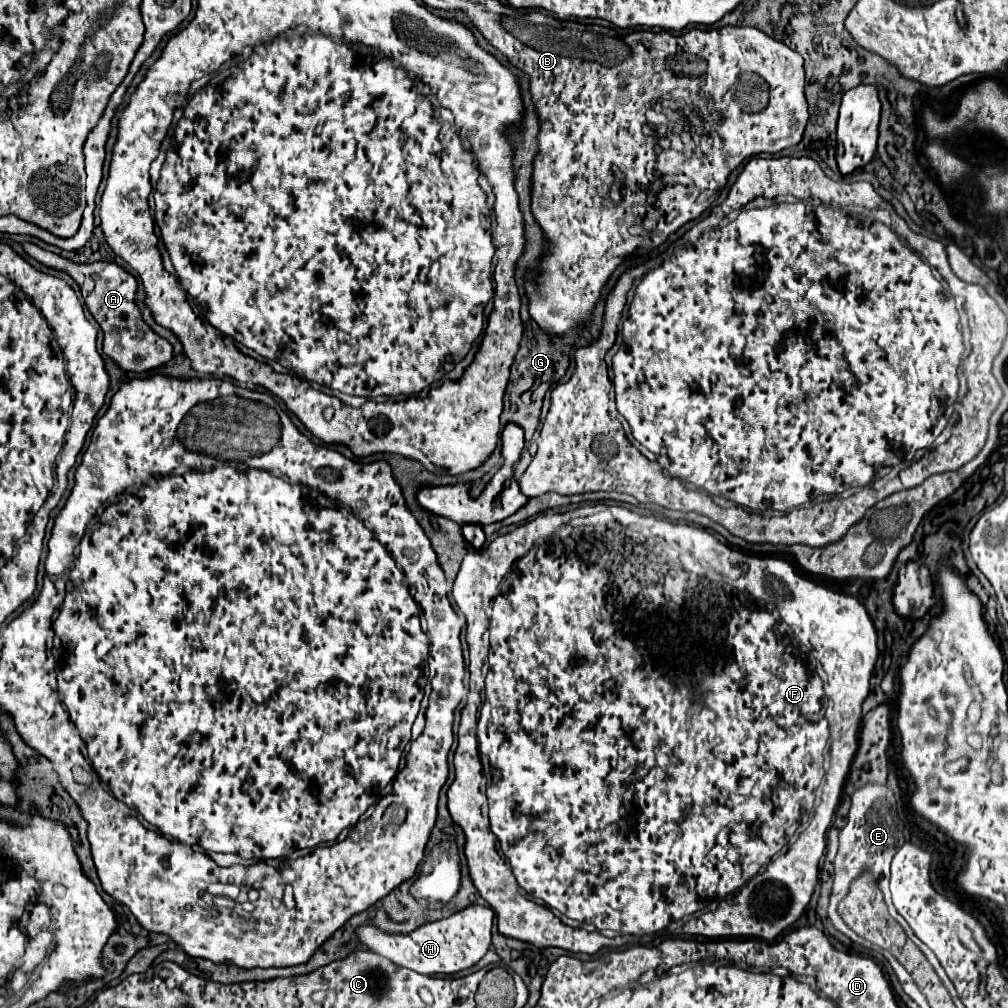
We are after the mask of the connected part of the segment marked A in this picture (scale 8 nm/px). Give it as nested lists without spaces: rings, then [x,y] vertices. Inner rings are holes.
[[[23,243],[23,249],[37,259],[39,263],[47,265],[47,267],[55,267],[61,271],[67,271],[77,285],[81,287],[83,299],[89,307],[89,311],[93,313],[93,317],[97,319],[97,323],[101,325],[103,333],[105,333],[105,341],[103,341],[103,351],[105,355],[109,355],[121,369],[125,371],[135,371],[135,373],[143,373],[149,369],[157,369],[159,365],[167,363],[173,357],[173,347],[167,339],[159,337],[141,317],[141,309],[135,301],[135,293],[137,293],[137,279],[127,273],[121,265],[117,263],[109,263],[109,261],[95,261],[95,263],[73,263],[57,253],[51,253],[47,249],[41,249],[35,243]]]

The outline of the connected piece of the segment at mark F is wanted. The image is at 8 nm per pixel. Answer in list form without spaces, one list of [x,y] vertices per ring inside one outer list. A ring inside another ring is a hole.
[[[599,503],[599,505],[579,507],[567,513],[539,515],[533,521],[519,525],[511,533],[497,537],[493,543],[489,543],[481,551],[467,553],[463,557],[457,579],[453,583],[453,599],[457,607],[463,611],[463,615],[467,617],[470,687],[467,705],[461,711],[461,723],[459,723],[459,733],[457,733],[459,745],[455,749],[455,759],[453,759],[455,781],[451,783],[447,791],[447,797],[449,797],[447,807],[449,807],[453,821],[461,825],[465,831],[465,837],[467,837],[465,855],[469,861],[469,873],[471,873],[471,879],[479,895],[497,913],[499,933],[531,943],[537,949],[561,947],[573,953],[593,955],[601,947],[621,947],[621,945],[633,943],[633,935],[661,931],[671,921],[679,921],[717,899],[721,901],[713,913],[704,913],[700,917],[689,919],[681,927],[681,933],[701,935],[707,939],[755,937],[763,941],[775,941],[803,915],[813,895],[815,883],[817,883],[819,859],[825,853],[825,833],[833,821],[835,809],[839,807],[843,785],[849,773],[849,765],[857,751],[861,705],[865,697],[869,695],[869,679],[871,679],[875,661],[879,656],[877,633],[875,633],[873,621],[867,615],[865,607],[855,597],[835,593],[809,579],[803,579],[783,559],[747,555],[737,549],[731,549],[719,543],[705,529],[699,529],[699,527],[683,522],[674,523],[656,515],[644,517],[635,511],[629,511],[629,508],[624,505]],[[793,633],[801,645],[811,647],[811,655],[815,657],[817,665],[821,665],[821,669],[805,667],[805,657],[797,649],[797,643],[793,641]],[[489,819],[491,819],[491,831],[499,837],[501,851],[509,857],[511,865],[501,855],[497,837],[489,831]],[[764,865],[767,867],[761,873],[761,877],[755,877],[753,881],[749,881]],[[517,883],[533,897],[543,899],[549,907],[561,911],[563,915],[571,919],[593,923],[599,931],[613,929],[617,933],[633,933],[633,935],[605,937],[599,931],[585,931],[585,929],[563,925],[549,911],[547,905],[539,905],[531,901],[529,895]]]

